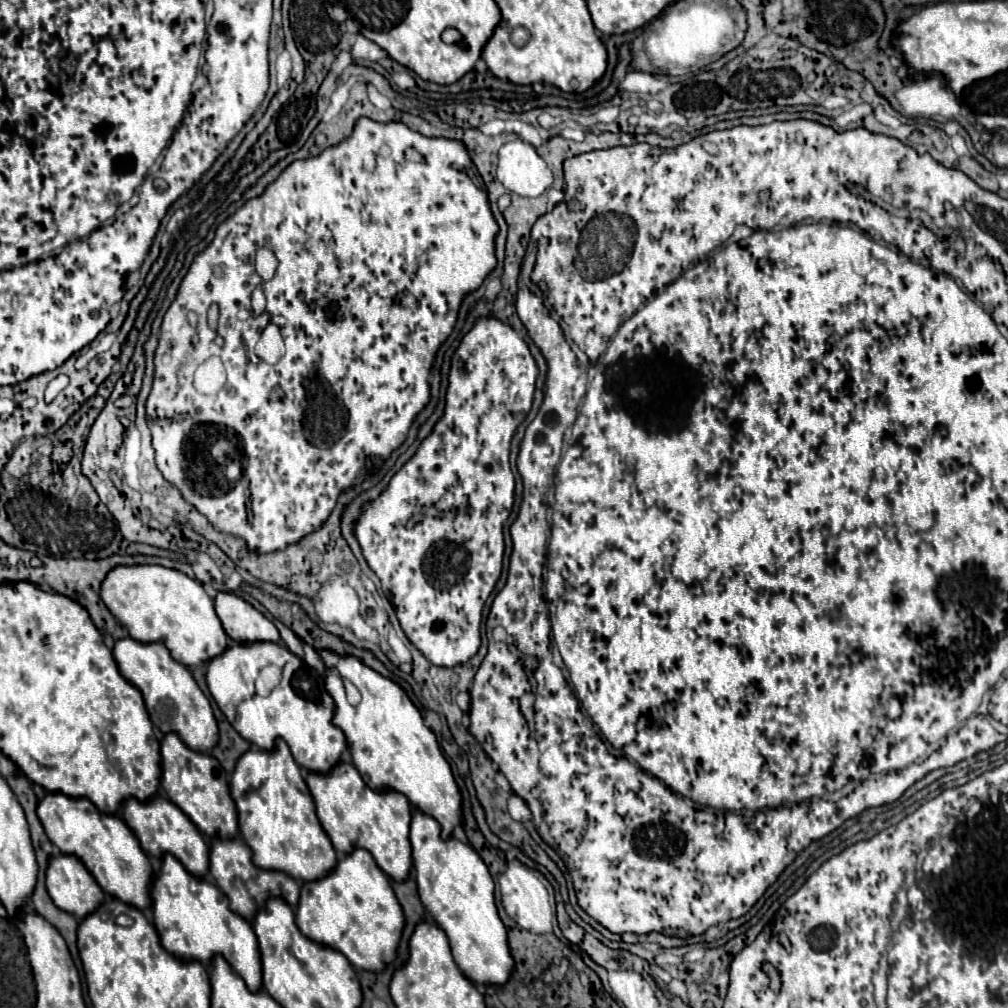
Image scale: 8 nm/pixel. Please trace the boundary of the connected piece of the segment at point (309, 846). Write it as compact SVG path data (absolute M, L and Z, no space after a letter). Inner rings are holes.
M277 738L273 750L247 750L235 764L229 788L237 806L239 832L253 850L255 866L283 870L295 880L323 878L323 874L335 866L335 848L319 826L303 772L293 760L285 740Z

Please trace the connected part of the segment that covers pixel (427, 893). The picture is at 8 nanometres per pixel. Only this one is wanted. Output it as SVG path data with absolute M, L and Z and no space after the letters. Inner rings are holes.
M417 808L411 812L409 840L421 902L447 934L453 958L461 972L477 984L505 984L513 970L513 958L509 954L505 926L497 914L493 878L483 858L471 844L465 844L455 836L443 840L441 826Z

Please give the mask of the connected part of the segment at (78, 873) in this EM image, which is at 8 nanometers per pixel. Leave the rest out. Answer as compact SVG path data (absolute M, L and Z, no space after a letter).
M71 854L51 856L47 862L47 892L55 906L79 918L91 914L105 898L83 862Z

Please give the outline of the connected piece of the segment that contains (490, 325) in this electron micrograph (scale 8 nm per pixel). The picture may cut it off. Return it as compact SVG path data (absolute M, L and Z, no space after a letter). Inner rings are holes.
M483 316L479 318L473 328L463 336L459 348L455 350L451 358L451 370L449 370L449 386L447 386L447 396L445 396L445 412L439 418L439 422L433 426L431 434L421 442L417 448L415 456L403 464L403 468L389 480L385 490L379 494L379 498L365 502L363 510L355 522L355 538L363 550L363 556L369 564L369 568L377 574L381 580L383 594L389 598L389 602L395 606L395 614L401 622L401 628L405 636L411 640L411 644L435 666L447 666L453 668L457 664L465 664L469 658L473 658L481 646L481 610L489 594L493 592L497 580L501 578L501 568L503 568L503 552L505 552L505 540L503 540L503 524L507 522L513 502L515 502L515 478L509 466L509 454L511 454L511 440L525 420L527 412L531 410L533 404L533 394L535 394L535 380L539 376L537 364L529 352L529 346L523 342L523 338L505 322L497 318Z

